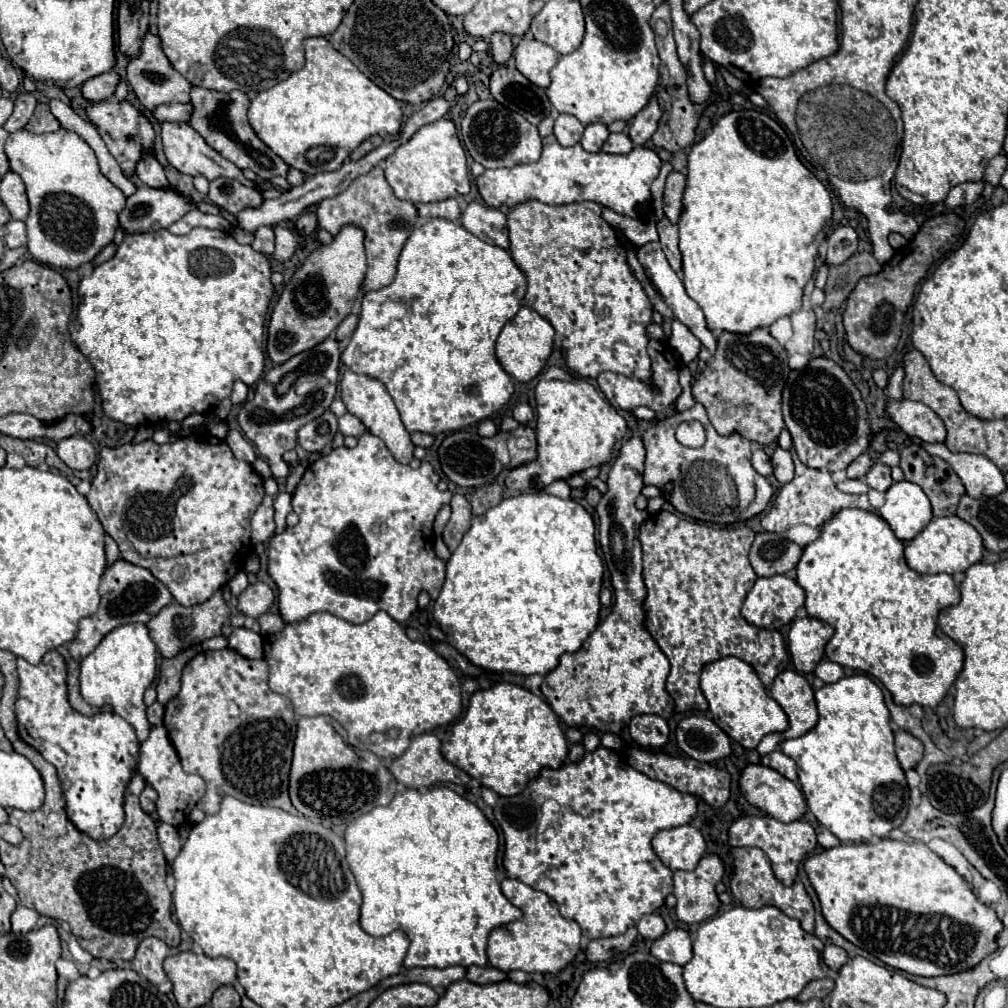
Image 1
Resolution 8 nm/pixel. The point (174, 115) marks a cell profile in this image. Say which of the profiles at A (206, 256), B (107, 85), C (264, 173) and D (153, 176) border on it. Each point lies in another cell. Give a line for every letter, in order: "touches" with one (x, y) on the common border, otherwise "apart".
A: apart
B: apart
C: touches (192, 112)
D: apart

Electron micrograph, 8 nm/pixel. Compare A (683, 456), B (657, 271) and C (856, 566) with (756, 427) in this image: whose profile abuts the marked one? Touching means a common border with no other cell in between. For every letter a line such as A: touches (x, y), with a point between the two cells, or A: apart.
A: touches (716, 430)
B: touches (713, 355)
C: apart

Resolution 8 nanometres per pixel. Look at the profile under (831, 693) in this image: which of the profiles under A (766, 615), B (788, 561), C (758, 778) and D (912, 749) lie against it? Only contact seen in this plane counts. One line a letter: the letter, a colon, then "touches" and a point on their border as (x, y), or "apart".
A: apart
B: apart
C: touches (802, 794)
D: touches (895, 754)

